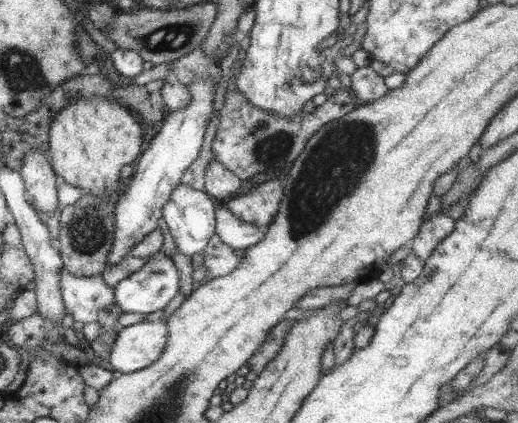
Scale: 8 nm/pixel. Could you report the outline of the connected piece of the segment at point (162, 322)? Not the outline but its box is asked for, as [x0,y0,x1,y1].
[109,291,186,374]

